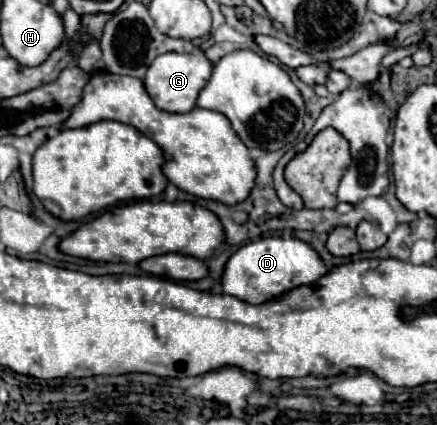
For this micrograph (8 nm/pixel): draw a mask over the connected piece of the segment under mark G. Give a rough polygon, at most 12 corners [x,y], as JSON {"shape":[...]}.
{"shape":[[160,54],[144,88],[164,112],[190,112],[210,78],[202,54]]}

